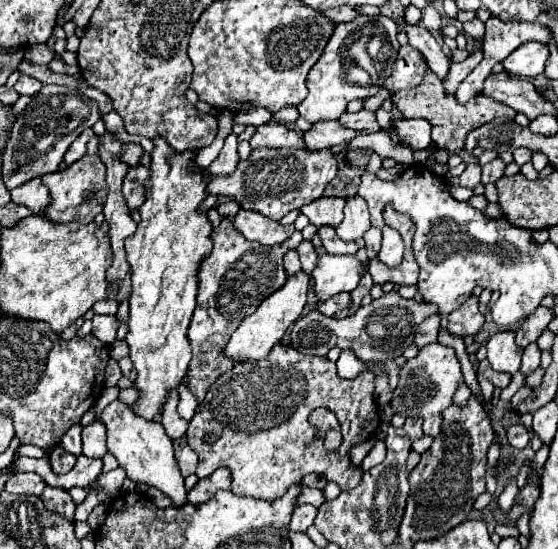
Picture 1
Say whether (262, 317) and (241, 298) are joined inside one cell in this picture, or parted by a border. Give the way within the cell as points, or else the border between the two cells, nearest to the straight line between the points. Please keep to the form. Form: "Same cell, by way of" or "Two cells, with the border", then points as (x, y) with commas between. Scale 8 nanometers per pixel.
Two cells, with the border (235, 330), (242, 322), (242, 319), (252, 315), (266, 297), (270, 297), (272, 293), (276, 292)

